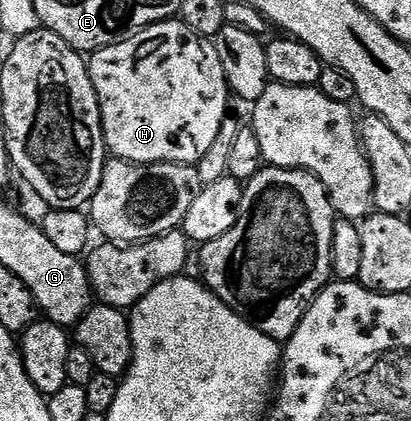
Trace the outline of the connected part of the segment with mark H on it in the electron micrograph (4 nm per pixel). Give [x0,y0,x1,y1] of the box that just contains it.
[87,18,229,165]

